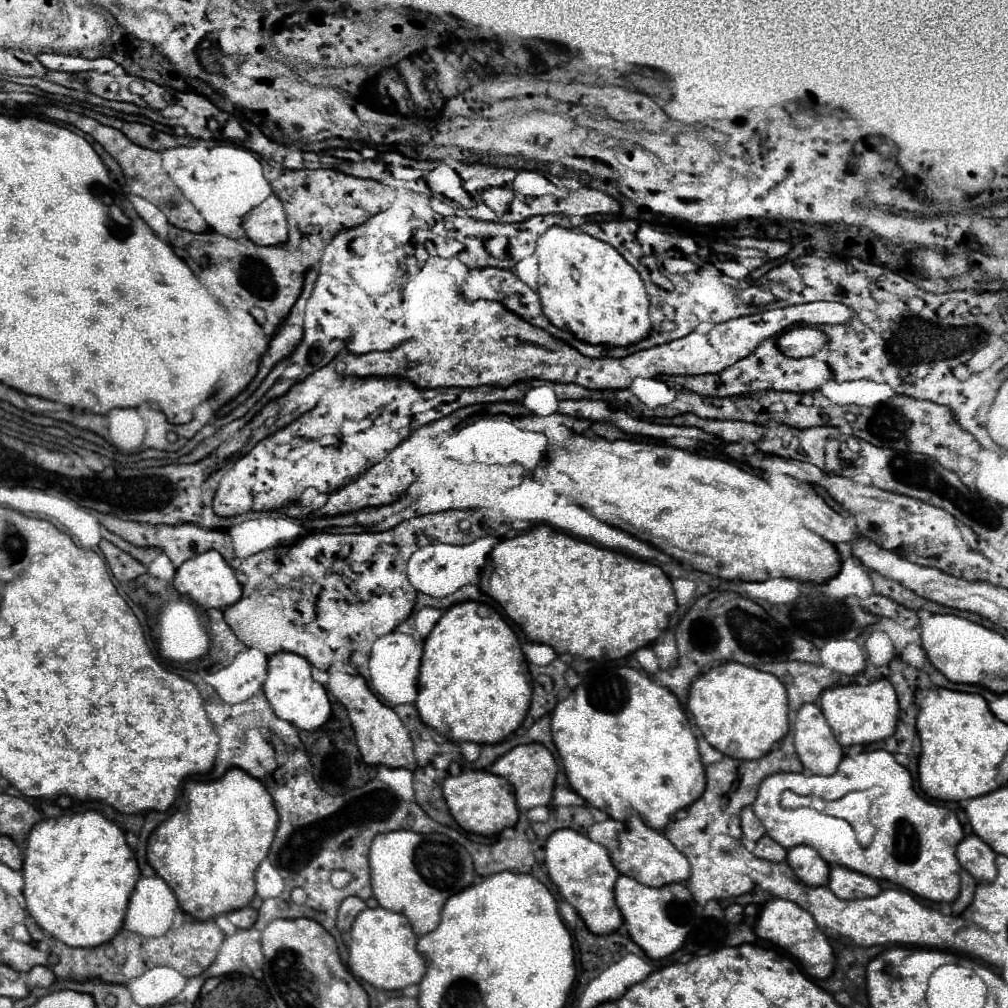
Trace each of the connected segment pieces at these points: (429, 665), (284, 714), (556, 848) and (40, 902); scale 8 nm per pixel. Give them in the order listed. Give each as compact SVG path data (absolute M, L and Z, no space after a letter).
M463 601L449 607L425 639L419 671L419 697L415 701L415 707L419 711L419 717L449 741L473 741L479 745L503 741L525 719L531 705L531 693L533 687L529 663L519 647L519 639L501 617L501 613L497 613L491 605L479 601Z
M275 653L269 659L269 673L263 691L279 719L293 723L297 729L313 731L319 729L331 717L331 703L323 685L311 677L311 665L305 657L295 653Z
M557 829L545 843L545 865L559 893L571 903L595 935L607 935L623 925L621 911L615 905L613 887L619 871L609 859L609 851L573 829Z
M97 811L68 812L57 818L39 821L27 837L23 863L23 895L27 899L27 911L41 929L69 947L97 947L109 943L123 927L129 895L139 877L137 859L133 849L127 845L125 832Z

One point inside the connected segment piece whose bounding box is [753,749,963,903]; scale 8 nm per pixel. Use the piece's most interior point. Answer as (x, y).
(914, 847)

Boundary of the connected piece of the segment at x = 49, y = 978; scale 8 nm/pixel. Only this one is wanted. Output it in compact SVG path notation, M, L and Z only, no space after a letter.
M37 965L33 967L29 973L27 973L27 985L33 989L33 987L49 987L51 983L55 981L55 975L49 967L45 965Z

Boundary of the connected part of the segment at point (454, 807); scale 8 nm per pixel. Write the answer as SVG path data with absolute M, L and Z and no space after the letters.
M463 771L461 775L445 777L443 795L453 819L469 833L477 835L499 835L503 829L513 827L519 819L519 809L515 805L515 793L505 777L493 775L489 771Z

